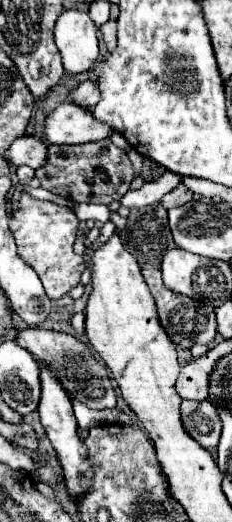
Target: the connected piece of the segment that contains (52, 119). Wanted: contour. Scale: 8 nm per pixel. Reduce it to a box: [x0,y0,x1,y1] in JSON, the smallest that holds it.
[43,103,111,145]

